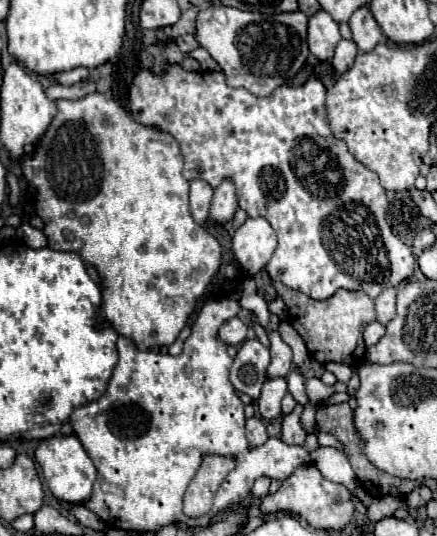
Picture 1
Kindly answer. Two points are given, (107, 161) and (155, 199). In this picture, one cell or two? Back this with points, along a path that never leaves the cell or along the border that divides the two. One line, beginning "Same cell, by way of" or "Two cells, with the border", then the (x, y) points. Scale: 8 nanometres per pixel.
Same cell, by way of (155, 201)

